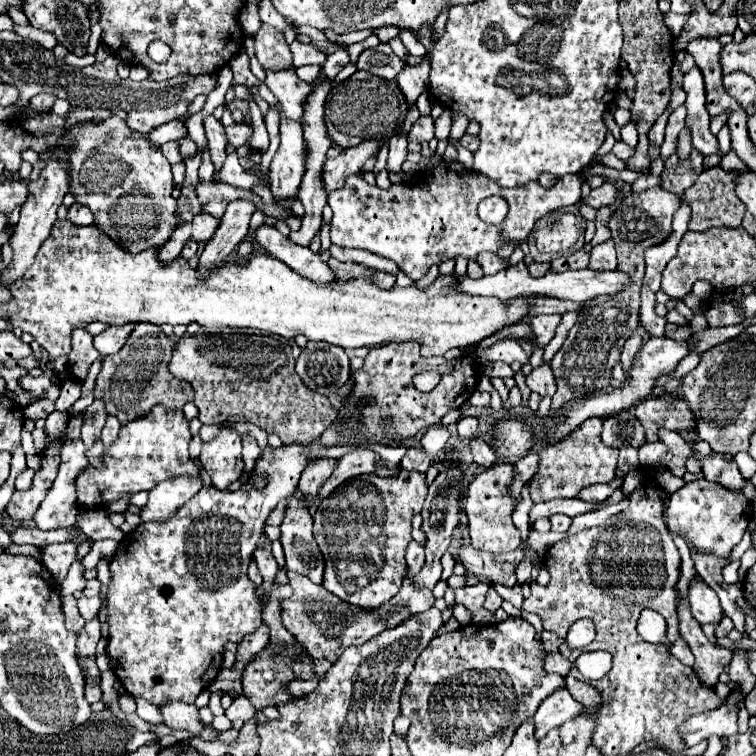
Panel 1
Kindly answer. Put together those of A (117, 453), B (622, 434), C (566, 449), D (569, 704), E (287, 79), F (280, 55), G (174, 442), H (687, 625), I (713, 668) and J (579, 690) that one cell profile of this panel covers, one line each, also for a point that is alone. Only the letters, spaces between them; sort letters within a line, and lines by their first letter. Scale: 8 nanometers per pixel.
A G
B
C
D
E
F
H I
J

